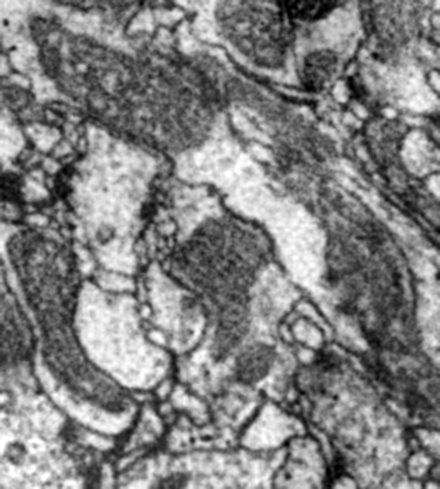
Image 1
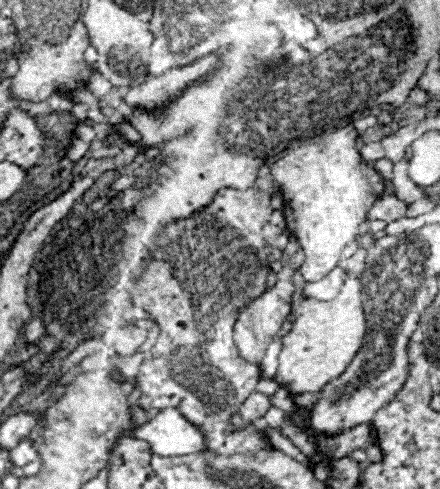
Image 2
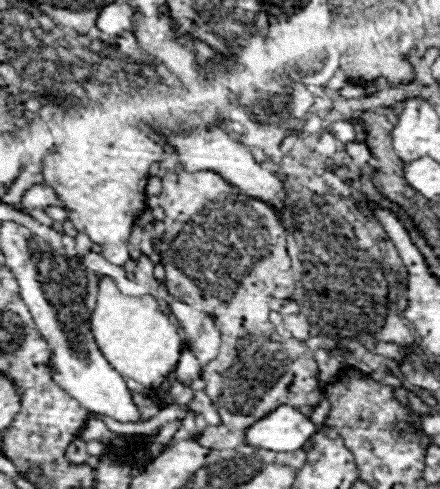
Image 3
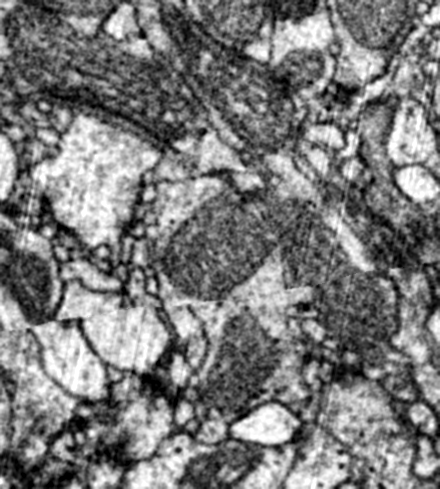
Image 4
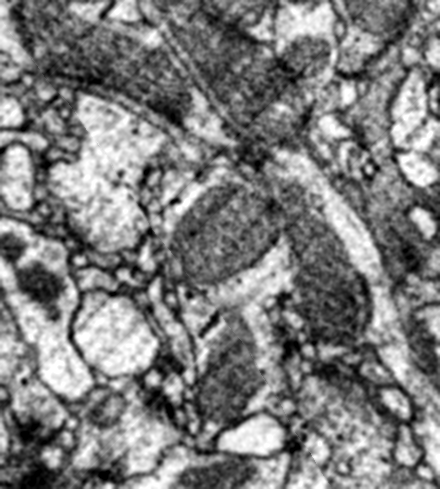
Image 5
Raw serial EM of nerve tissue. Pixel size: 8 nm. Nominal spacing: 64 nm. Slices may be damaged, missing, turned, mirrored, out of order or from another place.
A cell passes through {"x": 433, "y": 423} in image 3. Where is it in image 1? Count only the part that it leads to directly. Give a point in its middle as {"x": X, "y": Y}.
{"x": 435, "y": 443}

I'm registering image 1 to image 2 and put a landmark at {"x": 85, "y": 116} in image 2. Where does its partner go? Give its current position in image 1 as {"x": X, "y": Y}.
{"x": 357, "y": 122}

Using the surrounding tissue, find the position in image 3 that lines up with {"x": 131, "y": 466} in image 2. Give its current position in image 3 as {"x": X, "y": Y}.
{"x": 326, "y": 463}

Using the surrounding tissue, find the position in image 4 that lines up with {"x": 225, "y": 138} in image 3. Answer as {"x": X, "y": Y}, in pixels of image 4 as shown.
{"x": 219, "y": 147}

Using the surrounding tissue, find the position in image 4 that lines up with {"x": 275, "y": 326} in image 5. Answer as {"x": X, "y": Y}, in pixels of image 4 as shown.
{"x": 295, "y": 335}

